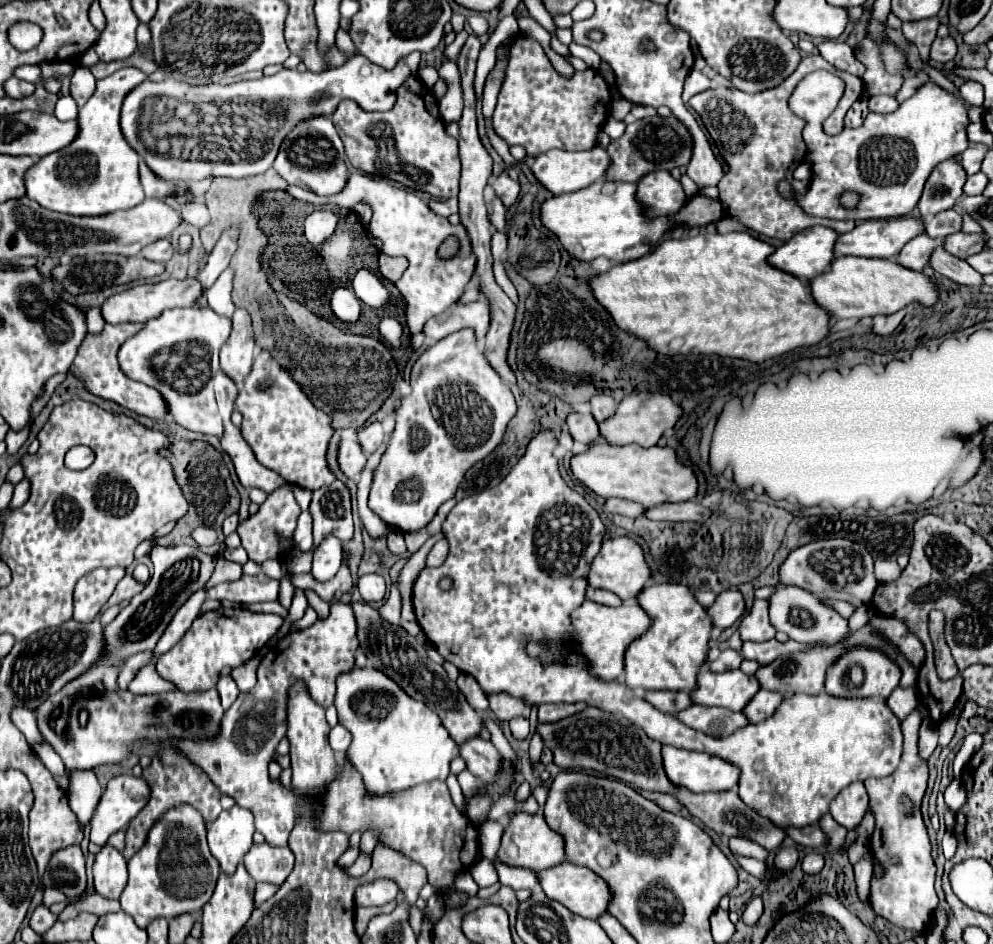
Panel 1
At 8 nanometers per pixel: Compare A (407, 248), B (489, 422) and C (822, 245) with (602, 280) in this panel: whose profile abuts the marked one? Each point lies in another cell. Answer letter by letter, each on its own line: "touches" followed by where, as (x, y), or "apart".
A: apart
B: apart
C: touches (782, 270)

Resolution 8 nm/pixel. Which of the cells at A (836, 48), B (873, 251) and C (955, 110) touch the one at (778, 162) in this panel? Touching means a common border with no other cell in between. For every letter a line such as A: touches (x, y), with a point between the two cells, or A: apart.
A: touches (835, 67)
B: touches (848, 231)
C: touches (827, 117)

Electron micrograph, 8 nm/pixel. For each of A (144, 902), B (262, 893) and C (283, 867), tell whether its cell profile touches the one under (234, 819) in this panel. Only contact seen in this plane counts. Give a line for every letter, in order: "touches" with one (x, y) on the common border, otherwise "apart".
A: touches (210, 850)
B: apart
C: touches (246, 852)

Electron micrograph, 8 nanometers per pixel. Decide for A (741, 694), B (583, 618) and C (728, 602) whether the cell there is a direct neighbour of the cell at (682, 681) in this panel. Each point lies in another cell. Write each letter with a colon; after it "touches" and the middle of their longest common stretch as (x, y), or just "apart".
A: touches (696, 678)
B: touches (639, 635)
C: touches (710, 617)

